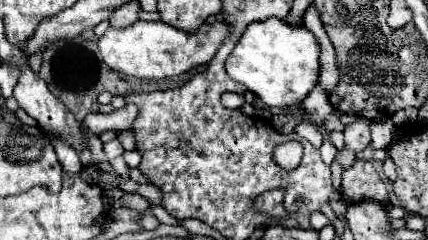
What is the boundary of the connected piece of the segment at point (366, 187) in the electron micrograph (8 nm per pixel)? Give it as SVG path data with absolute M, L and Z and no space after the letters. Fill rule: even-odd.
M357 160L355 166L343 170L341 194L347 202L361 202L361 200L385 202L387 200L385 184L379 178L375 166L367 160Z

